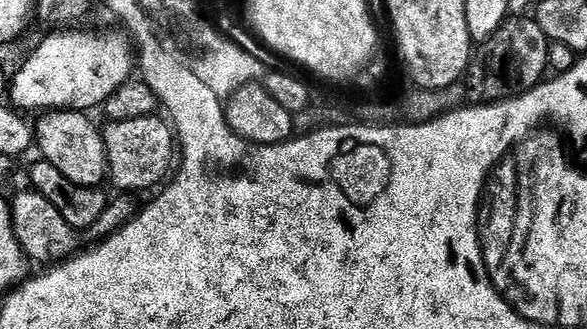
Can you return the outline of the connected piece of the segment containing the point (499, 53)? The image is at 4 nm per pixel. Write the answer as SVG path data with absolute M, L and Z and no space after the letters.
M532 17L514 18L507 18L502 27L492 33L492 37L473 48L464 79L468 84L469 98L479 104L493 105L515 98L524 91L532 90L537 83L543 82L547 74L550 40Z

